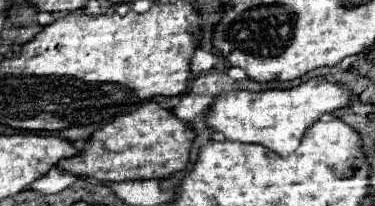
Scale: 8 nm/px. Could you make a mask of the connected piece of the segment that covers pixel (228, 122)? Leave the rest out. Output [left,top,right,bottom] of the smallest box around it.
[208,77,352,155]

